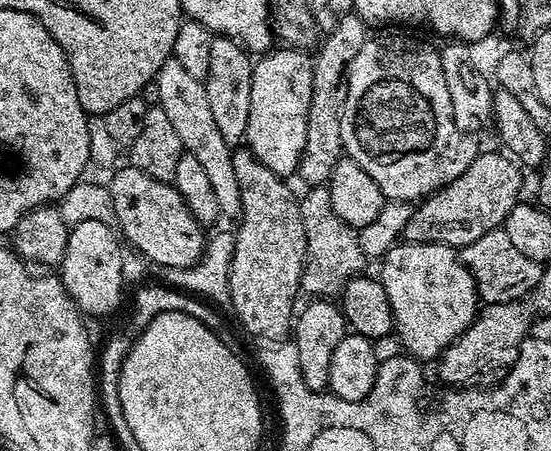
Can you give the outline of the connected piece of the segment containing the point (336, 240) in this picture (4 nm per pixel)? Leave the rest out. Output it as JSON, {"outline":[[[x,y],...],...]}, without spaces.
{"outline":[[[328,186],[308,188],[300,196],[303,233],[307,233],[305,267],[301,271],[301,291],[309,297],[337,297],[349,280],[360,276],[367,266],[359,237],[354,228],[347,226],[331,209],[331,193]]]}

